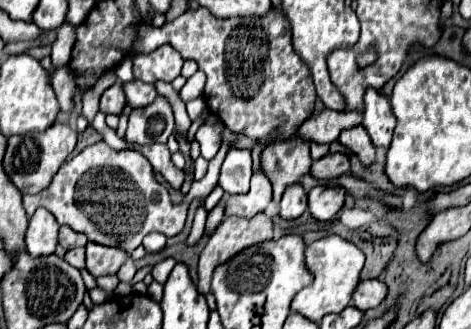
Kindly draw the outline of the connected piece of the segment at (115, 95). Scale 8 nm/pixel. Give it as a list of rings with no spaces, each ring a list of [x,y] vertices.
[[[115,82],[111,88],[107,88],[101,96],[101,112],[103,114],[121,114],[127,106],[127,98],[123,92],[123,84]]]

